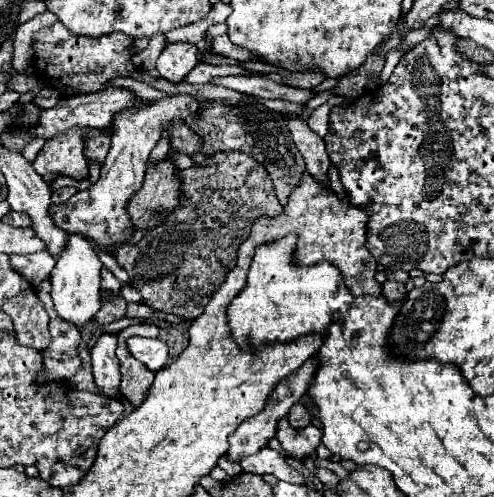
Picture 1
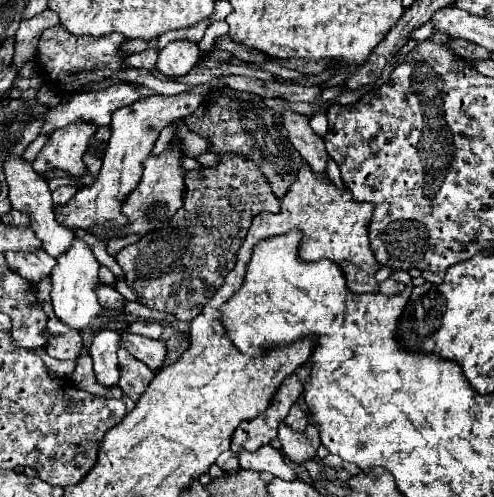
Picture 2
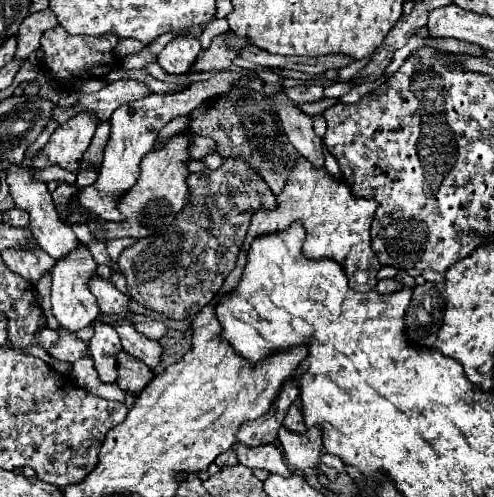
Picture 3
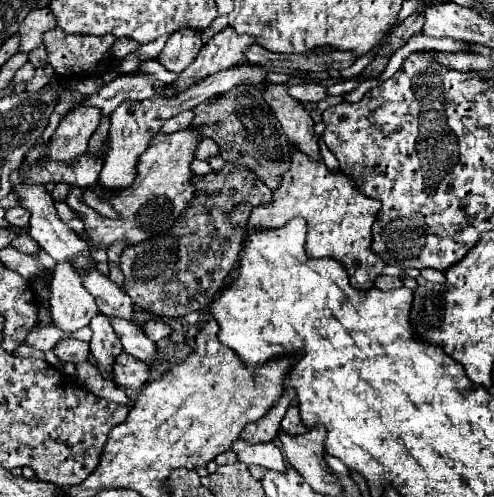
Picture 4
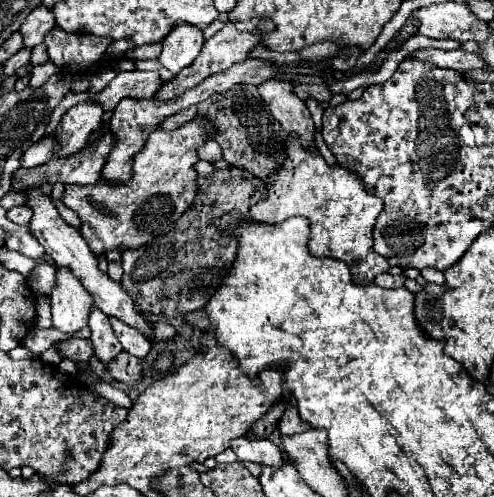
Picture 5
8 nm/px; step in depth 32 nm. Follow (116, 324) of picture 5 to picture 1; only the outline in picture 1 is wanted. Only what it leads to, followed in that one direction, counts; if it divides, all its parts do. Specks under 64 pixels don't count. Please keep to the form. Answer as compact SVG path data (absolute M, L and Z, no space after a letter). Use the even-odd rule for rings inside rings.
M128 338L128 350L130 354L140 360L150 372L158 372L168 362L168 346L162 340L150 340L150 338Z

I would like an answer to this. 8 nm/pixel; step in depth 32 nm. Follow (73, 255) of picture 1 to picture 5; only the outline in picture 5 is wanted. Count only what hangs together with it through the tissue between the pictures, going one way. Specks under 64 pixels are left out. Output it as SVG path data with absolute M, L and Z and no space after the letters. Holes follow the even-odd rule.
M56 268L56 288L50 294L52 326L72 334L88 326L88 316L94 308L92 296L68 268Z

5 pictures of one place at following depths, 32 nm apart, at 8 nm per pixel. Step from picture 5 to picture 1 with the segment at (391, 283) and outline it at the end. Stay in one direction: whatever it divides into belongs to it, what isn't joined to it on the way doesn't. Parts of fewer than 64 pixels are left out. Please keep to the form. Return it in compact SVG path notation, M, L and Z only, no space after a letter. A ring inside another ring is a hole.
M386 280L382 284L384 288L384 298L388 300L388 304L398 304L406 298L406 288L402 282L394 282L394 280Z

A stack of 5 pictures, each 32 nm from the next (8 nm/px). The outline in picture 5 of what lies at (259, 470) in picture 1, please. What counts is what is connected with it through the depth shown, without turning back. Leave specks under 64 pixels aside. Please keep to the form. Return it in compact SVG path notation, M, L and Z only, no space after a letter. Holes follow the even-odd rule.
M242 436L232 440L230 446L240 462L254 462L254 464L262 464L262 466L272 466L272 468L280 468L282 464L282 452L280 448L272 442L272 440L254 440L252 436Z

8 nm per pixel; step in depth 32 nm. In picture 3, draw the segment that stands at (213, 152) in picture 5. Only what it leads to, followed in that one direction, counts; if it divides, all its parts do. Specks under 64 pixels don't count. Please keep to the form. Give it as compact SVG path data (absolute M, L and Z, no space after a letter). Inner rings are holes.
M192 136L192 148L190 148L190 158L194 160L200 160L202 156L214 152L214 142L210 138L202 138L202 136Z

